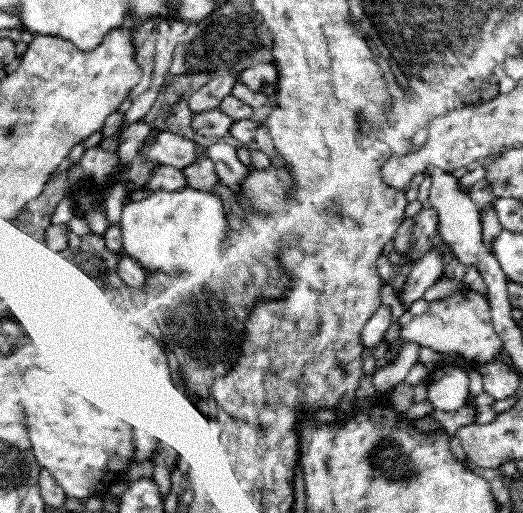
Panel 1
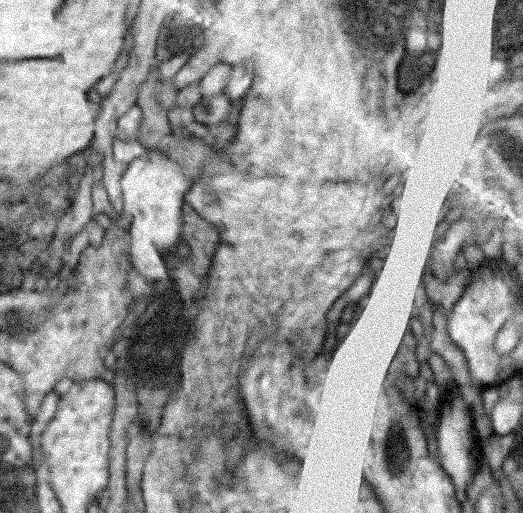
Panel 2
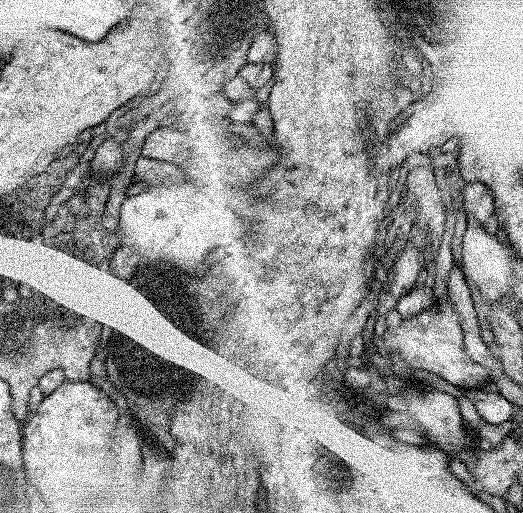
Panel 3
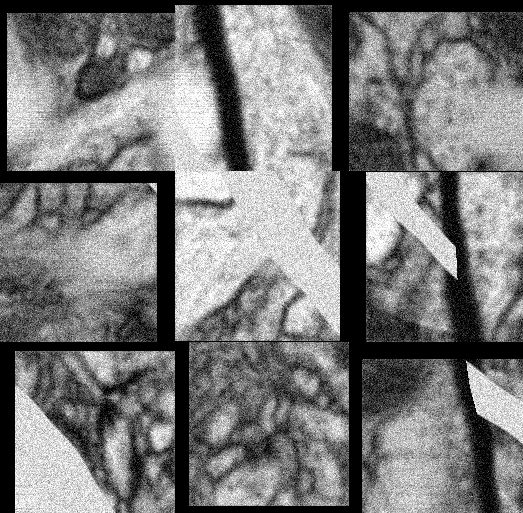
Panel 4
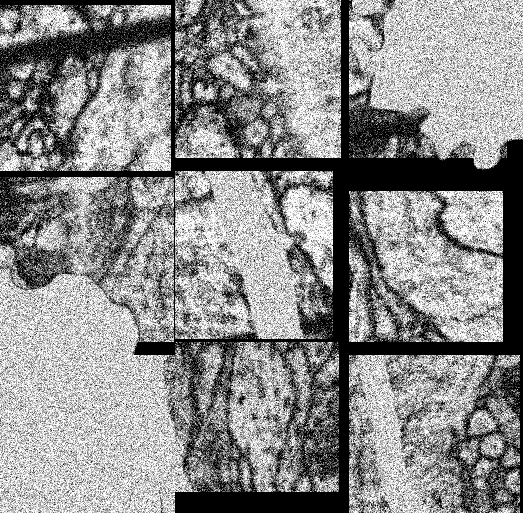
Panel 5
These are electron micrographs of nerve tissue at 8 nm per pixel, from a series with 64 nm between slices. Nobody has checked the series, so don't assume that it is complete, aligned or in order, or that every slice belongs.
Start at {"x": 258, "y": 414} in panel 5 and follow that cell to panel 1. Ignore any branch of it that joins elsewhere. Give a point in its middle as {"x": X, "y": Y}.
{"x": 74, "y": 414}

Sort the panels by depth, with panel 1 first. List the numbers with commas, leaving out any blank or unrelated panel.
1, 3, 4, 2, 5

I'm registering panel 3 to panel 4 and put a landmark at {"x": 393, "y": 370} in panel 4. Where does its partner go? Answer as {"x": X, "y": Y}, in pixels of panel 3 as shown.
{"x": 181, "y": 323}

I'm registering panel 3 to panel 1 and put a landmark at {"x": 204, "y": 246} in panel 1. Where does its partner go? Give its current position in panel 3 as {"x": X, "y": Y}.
{"x": 195, "y": 246}

